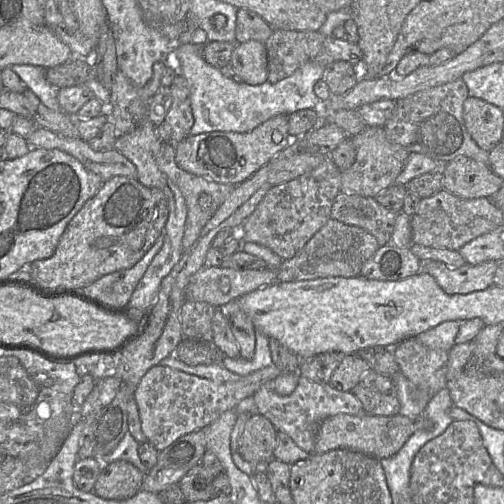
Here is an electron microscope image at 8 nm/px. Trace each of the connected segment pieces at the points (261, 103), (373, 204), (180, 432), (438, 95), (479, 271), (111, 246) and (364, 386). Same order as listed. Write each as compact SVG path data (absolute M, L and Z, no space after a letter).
M175 44L172 57L169 58L176 64L177 75L182 75L189 84L191 108L194 117L194 124L189 135L195 136L214 131L247 133L279 114L290 116L300 110L320 110L323 102L315 95L314 85L322 78L325 67L321 64L308 62L298 68L292 75L275 84L266 81L261 85L251 86L228 79L221 73L220 69L208 64L203 58L203 48L204 44Z
M340 192L332 205L331 218L347 225L357 226L372 234L378 245L387 245L398 213L391 211L373 197Z
M272 364L234 382L214 382L169 366L155 365L142 377L134 393L142 432L147 442L160 452L180 437L205 429L223 412L234 409L239 402L253 396L260 387L282 373Z
M462 78L416 92L395 101L394 110L384 125L387 139L403 146L410 153L419 153L446 165L457 157L468 157L484 165L489 164L489 152L481 149L473 140L463 121L463 104L469 97L468 88Z
M439 261L421 262L421 272L428 273L448 295L469 294L487 289L493 284L498 262L450 267Z
M115 176L104 181L99 191L90 198L66 226L54 254L29 264L26 278L48 291L83 288L104 275L131 268L151 248L163 233L169 210L164 193L142 185L137 178Z
M372 369L362 376L352 393L361 402L367 414L375 416L399 414L400 403L393 380Z

